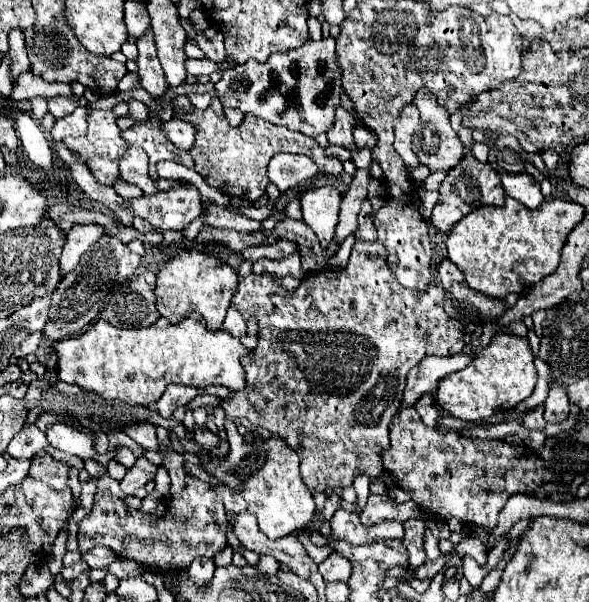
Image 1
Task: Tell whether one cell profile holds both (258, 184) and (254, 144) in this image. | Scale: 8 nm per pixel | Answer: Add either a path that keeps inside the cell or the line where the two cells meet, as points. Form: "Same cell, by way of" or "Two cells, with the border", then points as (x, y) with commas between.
Same cell, by way of (252, 166)

